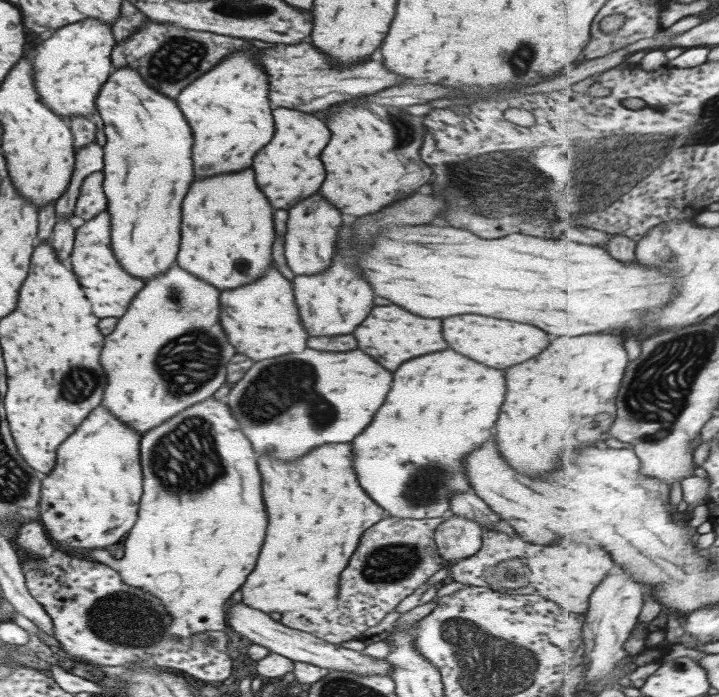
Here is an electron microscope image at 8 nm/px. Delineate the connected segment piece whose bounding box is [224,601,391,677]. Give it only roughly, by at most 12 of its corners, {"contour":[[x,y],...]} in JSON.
{"contour":[[241,601],[226,625],[249,644],[301,662],[368,677],[391,665],[291,630]]}

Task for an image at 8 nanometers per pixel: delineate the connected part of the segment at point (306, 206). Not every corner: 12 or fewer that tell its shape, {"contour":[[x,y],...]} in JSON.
{"contour":[[315,194],[287,210],[285,260],[317,274],[341,214]]}

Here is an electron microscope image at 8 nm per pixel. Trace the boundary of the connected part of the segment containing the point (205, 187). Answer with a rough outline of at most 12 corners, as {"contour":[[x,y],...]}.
{"contour":[[251,168],[193,180],[179,268],[219,290],[263,274],[273,208]]}

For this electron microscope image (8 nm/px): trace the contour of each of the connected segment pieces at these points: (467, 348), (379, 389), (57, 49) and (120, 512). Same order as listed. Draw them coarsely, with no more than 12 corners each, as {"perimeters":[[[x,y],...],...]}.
{"perimeters":[[[477,314],[443,318],[455,352],[503,370],[547,346],[535,326]],[[361,350],[255,361],[224,400],[257,457],[349,442],[392,373]],[[60,26],[35,48],[34,87],[65,121],[96,118],[111,27]],[[101,405],[56,448],[40,522],[60,550],[136,521],[140,436]]]}

